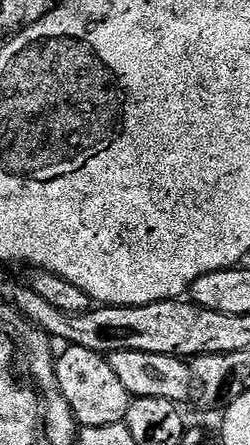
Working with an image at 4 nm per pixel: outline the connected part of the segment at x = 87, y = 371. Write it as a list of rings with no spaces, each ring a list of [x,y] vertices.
[[[68,346],[67,352],[57,359],[57,387],[65,396],[75,412],[75,418],[84,428],[113,425],[122,423],[127,418],[127,411],[131,408],[133,396],[129,394],[125,385],[121,383],[117,373],[111,368],[110,362],[100,352]]]

